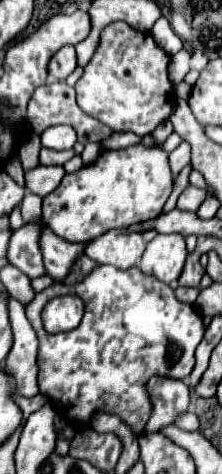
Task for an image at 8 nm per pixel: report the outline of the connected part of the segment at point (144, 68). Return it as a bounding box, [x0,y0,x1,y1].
[75,21,175,137]

